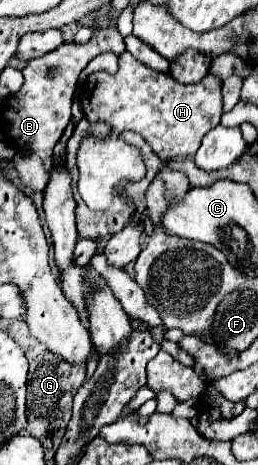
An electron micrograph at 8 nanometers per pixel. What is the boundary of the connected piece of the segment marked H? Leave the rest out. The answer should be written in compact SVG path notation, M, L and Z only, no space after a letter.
M122 54L116 74L94 72L80 90L80 106L84 116L94 122L102 120L112 130L132 130L140 134L160 160L192 158L200 148L202 136L220 123L222 116L222 82L206 76L198 84L180 84L170 74L146 68L130 54Z

